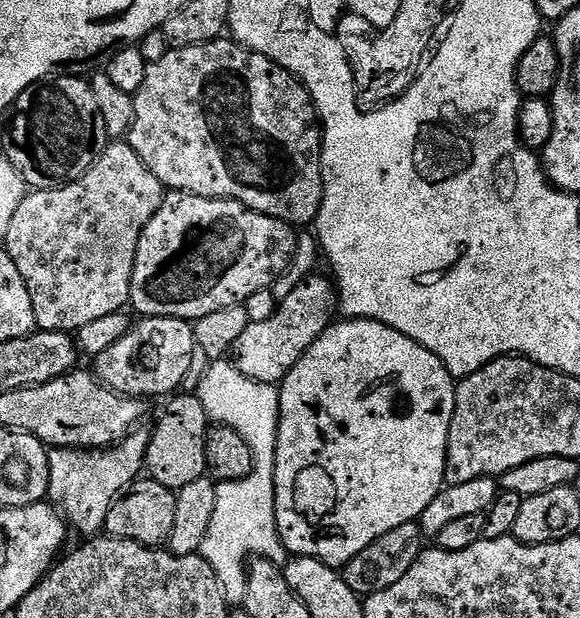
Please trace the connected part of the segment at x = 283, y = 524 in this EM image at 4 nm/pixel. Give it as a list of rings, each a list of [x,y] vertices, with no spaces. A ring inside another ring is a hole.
[[[347,318],[342,322],[344,324],[335,322],[326,328],[317,342],[305,350],[297,366],[293,366],[293,370],[282,380],[279,388],[279,437],[275,451],[275,525],[283,539],[283,547],[291,556],[317,558],[322,564],[336,570],[357,558],[365,546],[389,534],[389,530],[397,530],[397,526],[418,521],[425,506],[429,506],[429,502],[433,502],[433,498],[437,498],[439,491],[444,488],[447,479],[447,439],[449,426],[453,422],[457,387],[456,377],[449,374],[441,358],[425,350],[425,346],[413,342],[413,338],[376,320]]]

